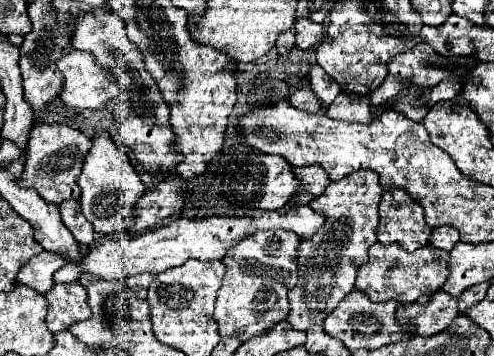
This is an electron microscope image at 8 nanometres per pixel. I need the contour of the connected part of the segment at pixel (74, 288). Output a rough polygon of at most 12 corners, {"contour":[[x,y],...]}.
{"contour":[[79,282],[57,284],[49,302],[53,334],[91,316]]}

